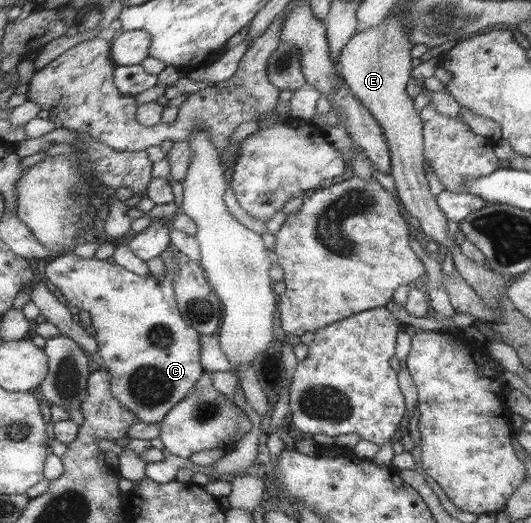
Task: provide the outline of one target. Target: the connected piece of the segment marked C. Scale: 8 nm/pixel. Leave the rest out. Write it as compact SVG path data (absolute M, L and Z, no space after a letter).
M167 247L161 254L160 258L165 264L165 276L159 277L154 275L149 276L137 276L133 274L126 266L122 266L117 263L109 263L108 261L98 260L96 257L83 258L81 256L75 255L73 252L68 252L66 254L61 254L55 256L55 259L45 266L45 278L55 285L59 292L63 294L65 302L68 306L77 307L79 310L83 309L91 315L92 326L95 329L94 338L97 340L97 346L99 346L99 356L103 359L105 363L105 369L111 378L112 390L114 397L117 398L121 404L125 405L127 410L131 410L135 416L137 416L137 421L145 422L145 424L157 424L161 423L165 416L176 406L180 404L189 393L193 392L193 387L195 386L199 377L205 372L203 366L201 365L200 352L201 349L201 336L200 332L184 322L183 315L181 314L179 303L177 302L176 292L173 290L173 283L175 283L175 275L177 275L178 268L180 264L176 259L176 254L171 247Z

